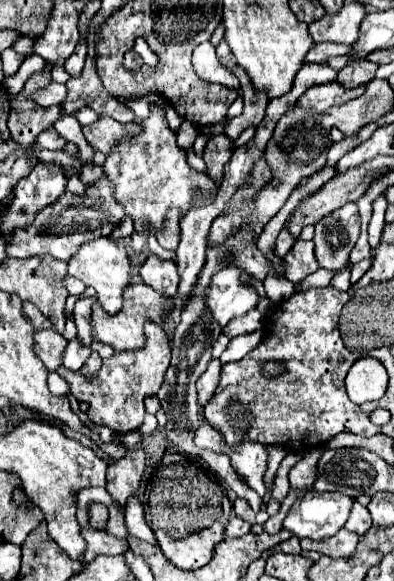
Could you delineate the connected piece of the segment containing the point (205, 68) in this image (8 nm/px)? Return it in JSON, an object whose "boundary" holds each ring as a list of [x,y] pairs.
{"boundary":[[[211,42],[196,46],[192,55],[192,65],[197,76],[205,82],[217,82],[235,90],[239,88],[239,80],[217,60],[215,48],[211,46]]]}

